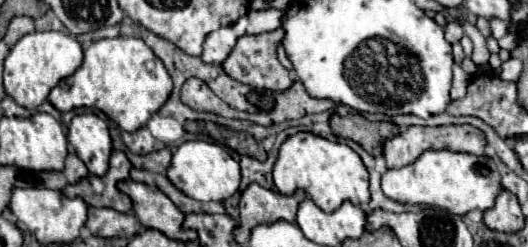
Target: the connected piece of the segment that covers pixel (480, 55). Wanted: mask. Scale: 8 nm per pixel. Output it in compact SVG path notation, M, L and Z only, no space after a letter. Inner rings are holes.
M462 21L462 29L464 33L472 39L474 43L474 53L472 53L472 61L476 63L476 67L482 67L488 63L488 57L490 57L490 51L486 49L486 39L482 37L482 33L468 21Z

